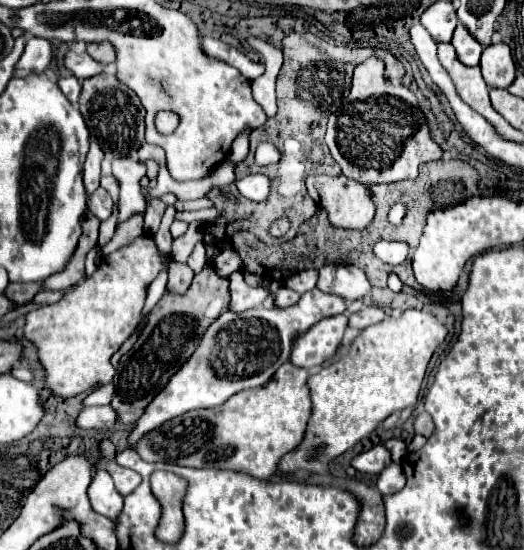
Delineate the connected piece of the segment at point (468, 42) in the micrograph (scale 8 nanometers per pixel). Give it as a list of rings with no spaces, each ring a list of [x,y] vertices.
[[[458,23],[456,31],[454,31],[454,37],[452,37],[452,45],[456,49],[456,55],[458,59],[464,63],[464,65],[478,65],[480,61],[480,53],[482,53],[482,47],[480,43],[470,35],[470,31]]]

